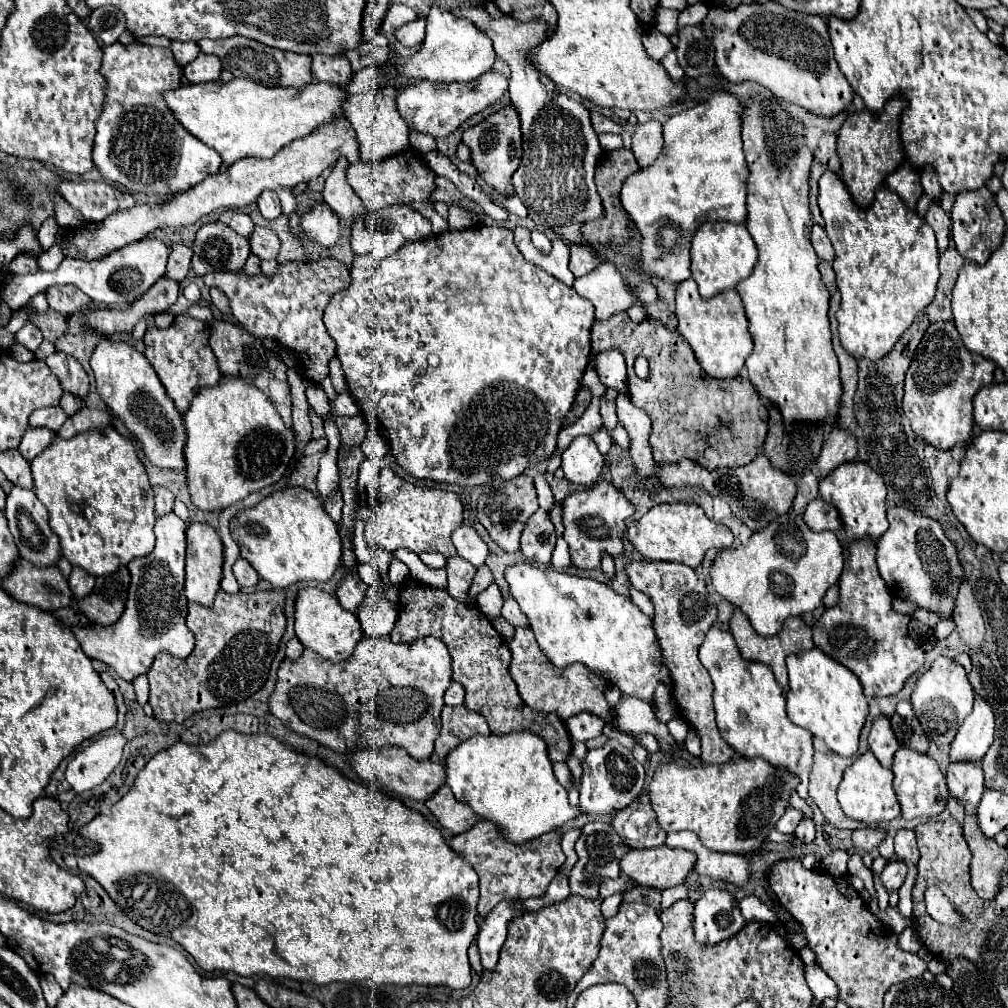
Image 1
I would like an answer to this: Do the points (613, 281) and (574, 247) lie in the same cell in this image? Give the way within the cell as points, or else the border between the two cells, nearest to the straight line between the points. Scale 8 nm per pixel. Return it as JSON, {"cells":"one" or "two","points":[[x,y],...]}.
{"cells":"two","points":[[576,277],[586,276],[587,274],[590,274],[593,270],[596,270],[604,262]]}

